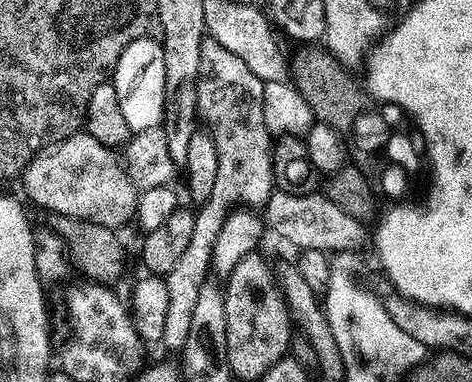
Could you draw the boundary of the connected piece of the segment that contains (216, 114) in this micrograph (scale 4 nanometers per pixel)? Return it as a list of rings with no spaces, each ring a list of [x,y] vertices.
[[[213,36],[202,40],[200,72],[196,88],[197,117],[206,121],[205,129],[214,137],[220,169],[212,196],[197,207],[192,224],[192,240],[172,272],[165,274],[168,284],[168,312],[164,315],[161,345],[181,352],[192,325],[192,312],[200,300],[200,288],[211,277],[212,252],[225,220],[235,208],[262,208],[276,191],[274,154],[270,151],[272,135],[264,120],[264,83],[223,42]]]

